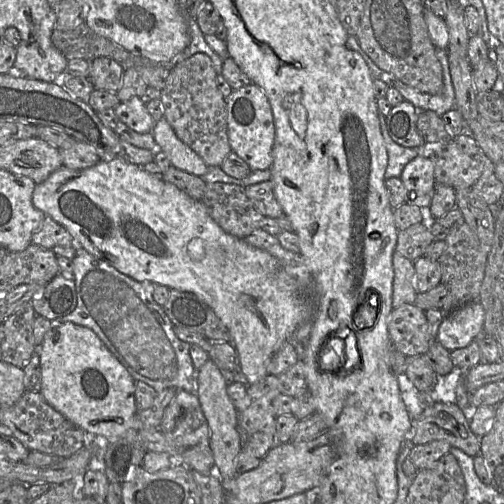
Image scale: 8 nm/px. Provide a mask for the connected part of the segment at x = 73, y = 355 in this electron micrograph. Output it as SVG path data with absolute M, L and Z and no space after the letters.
M51 322L50 329L38 346L41 368L40 393L43 399L90 436L116 438L123 436L130 429L135 429L138 432L138 439L146 451L165 452L163 432L159 428L144 428L137 418L136 380L98 335L90 328L72 322Z

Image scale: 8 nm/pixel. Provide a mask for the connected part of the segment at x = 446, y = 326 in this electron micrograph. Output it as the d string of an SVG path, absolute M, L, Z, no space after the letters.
M472 301L445 315L436 340L450 352L468 346L483 330L485 311L479 301Z

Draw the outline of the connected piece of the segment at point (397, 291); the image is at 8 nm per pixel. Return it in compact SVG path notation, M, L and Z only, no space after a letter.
M394 252L392 264L394 271L392 293L393 309L403 304L413 304L418 294L415 289L414 261Z

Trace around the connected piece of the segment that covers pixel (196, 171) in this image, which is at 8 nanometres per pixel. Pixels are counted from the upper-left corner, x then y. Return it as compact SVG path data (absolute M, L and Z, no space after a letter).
M164 117L155 122L152 134L172 166L200 177L209 169L202 158L179 139Z

